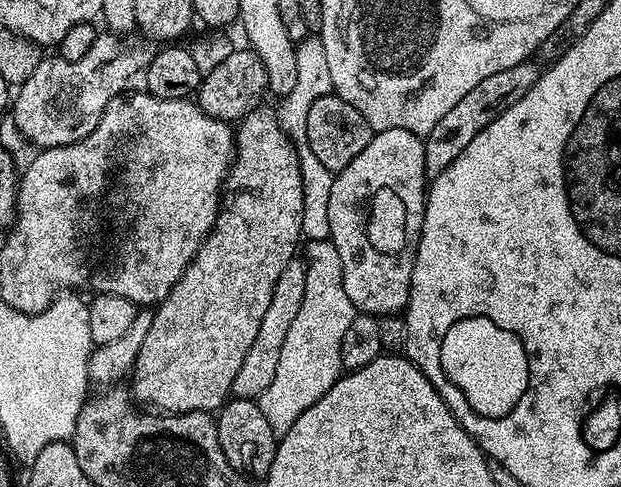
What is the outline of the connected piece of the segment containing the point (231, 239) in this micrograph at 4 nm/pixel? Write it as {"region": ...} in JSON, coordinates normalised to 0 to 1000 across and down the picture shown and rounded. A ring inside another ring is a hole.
{"region":[[[417,220],[409,224],[382,251],[380,312],[374,324],[370,353],[364,359],[361,394],[354,405],[354,427],[349,446],[345,448],[345,460],[340,462],[337,478],[332,480],[332,493],[327,495],[324,507],[316,515],[316,524],[306,534],[306,546],[288,567],[274,604],[246,637],[250,655],[245,661],[245,671],[240,674],[238,688],[233,690],[232,704],[225,710],[224,727],[219,729],[213,760],[213,776],[216,774],[213,807],[230,834],[246,836],[250,842],[277,850],[349,844],[364,830],[372,813],[370,797],[380,778],[380,762],[386,762],[386,752],[393,747],[393,729],[399,729],[399,719],[406,715],[406,702],[412,698],[412,680],[419,680],[419,655],[425,655],[425,639],[432,639],[432,622],[438,622],[438,598],[444,598],[444,573],[451,573],[457,548],[464,548],[464,540],[475,534],[478,520],[473,517],[478,511],[481,517],[483,497],[488,493],[488,450],[490,376],[483,359],[483,326],[475,292],[467,287],[461,267],[448,251],[446,230],[440,222]]]}

